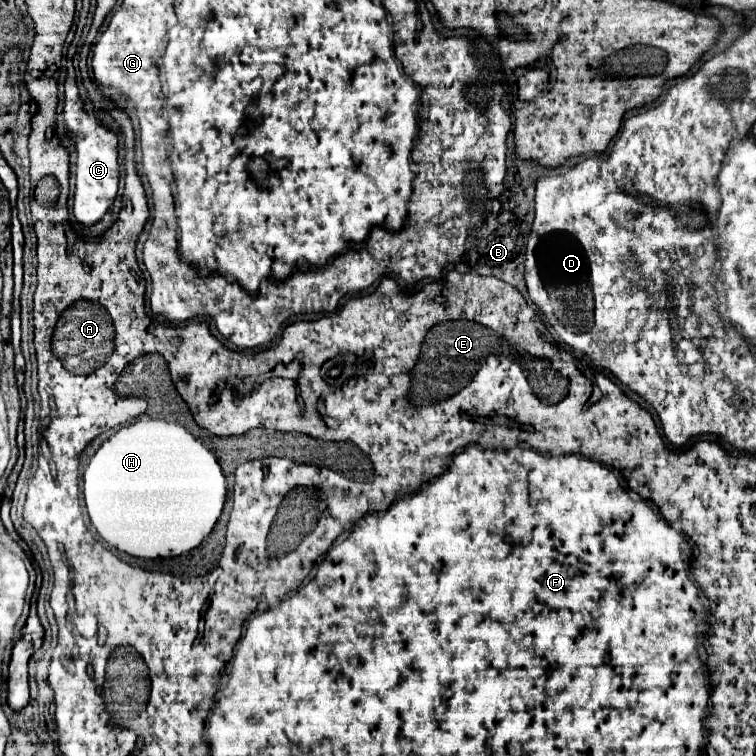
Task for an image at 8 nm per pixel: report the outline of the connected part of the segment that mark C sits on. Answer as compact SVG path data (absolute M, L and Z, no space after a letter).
M67 88L63 116L65 116L65 126L73 134L75 148L77 148L77 190L75 190L75 198L73 198L73 214L81 224L91 226L101 220L101 216L111 208L111 204L117 196L117 188L119 188L117 146L119 146L119 140L113 130L109 130L95 116L87 114L83 110L83 102L79 98L77 88L73 88L73 90Z

